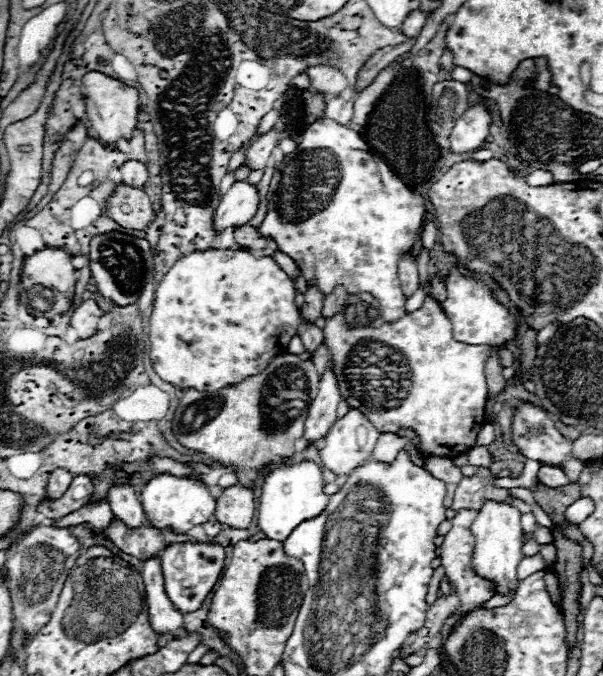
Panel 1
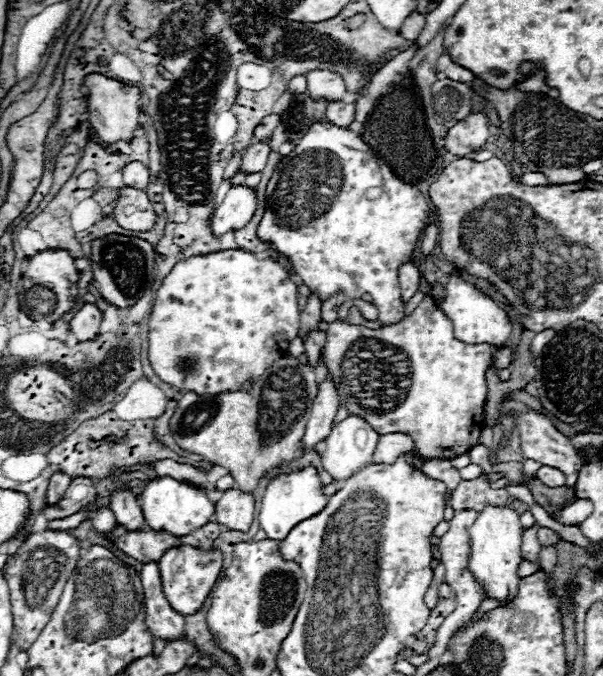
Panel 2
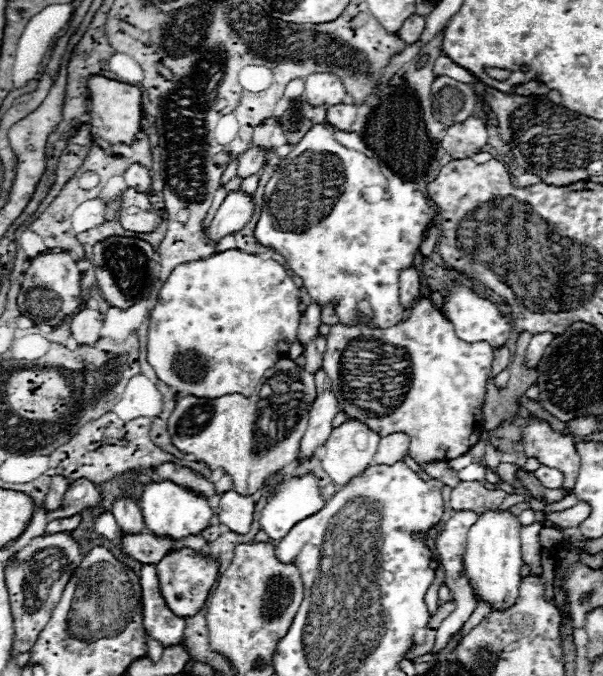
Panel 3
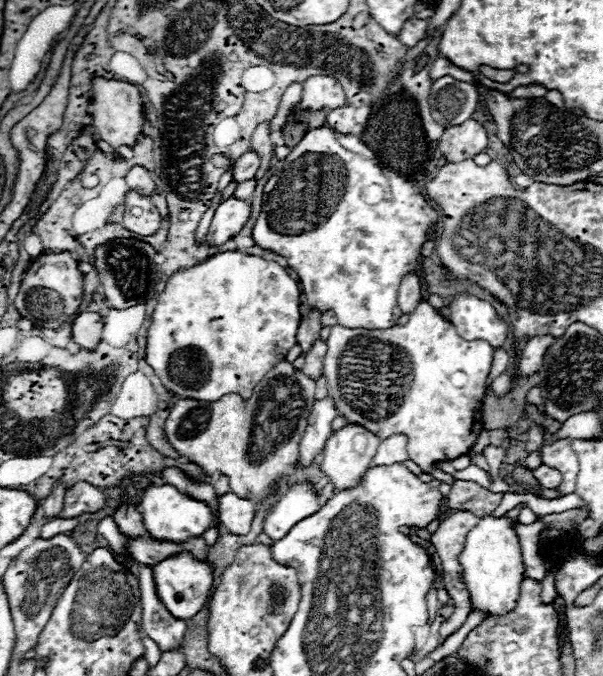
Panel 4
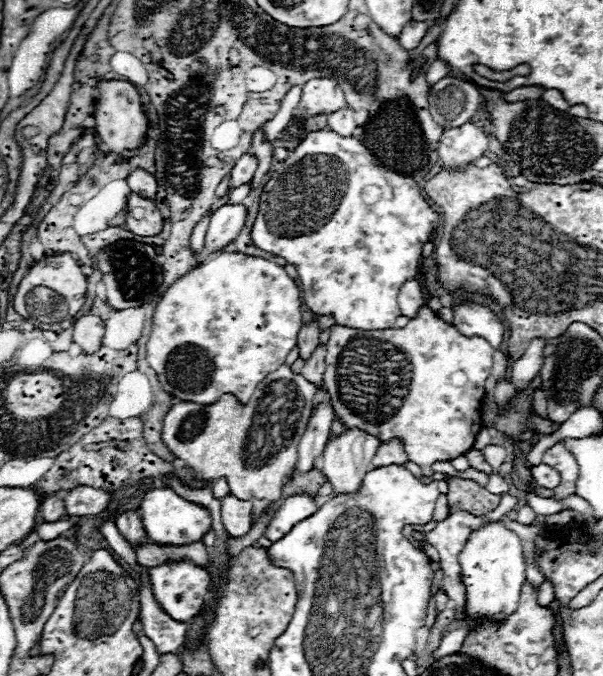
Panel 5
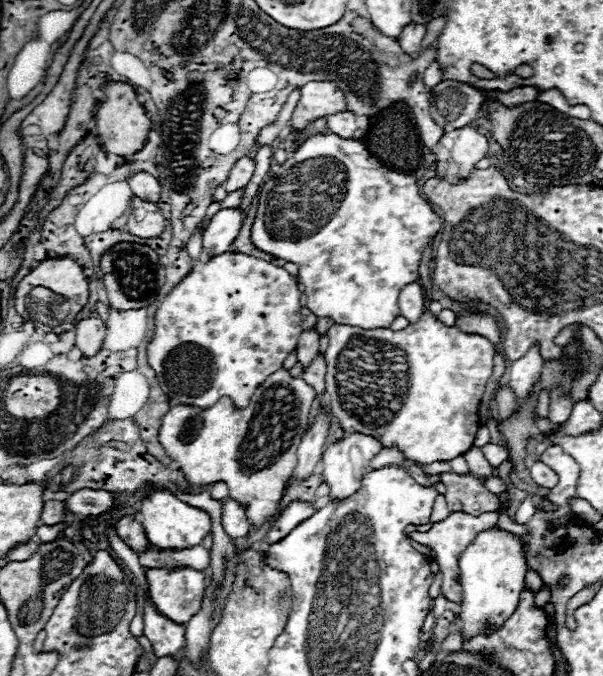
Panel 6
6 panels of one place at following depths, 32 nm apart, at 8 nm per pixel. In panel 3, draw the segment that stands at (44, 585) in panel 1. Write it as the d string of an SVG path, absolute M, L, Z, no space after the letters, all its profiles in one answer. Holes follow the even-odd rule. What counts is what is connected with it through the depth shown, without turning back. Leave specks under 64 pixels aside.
M66 532L36 536L30 540L28 546L18 550L10 558L4 580L8 586L10 608L12 608L12 616L14 616L14 630L16 630L14 650L16 650L16 654L28 652L34 646L40 630L50 620L56 600L60 600L62 590L68 584L72 572L78 568L80 560L82 560L80 544Z

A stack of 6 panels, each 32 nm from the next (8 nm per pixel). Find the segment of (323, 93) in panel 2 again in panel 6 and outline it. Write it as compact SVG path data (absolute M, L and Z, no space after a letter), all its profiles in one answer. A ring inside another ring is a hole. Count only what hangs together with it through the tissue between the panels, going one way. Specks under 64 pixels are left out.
M314 80L300 88L300 102L294 108L290 126L294 130L302 130L306 128L308 122L342 112L344 108L346 108L344 92L336 88L336 84L332 84L330 80L320 80L320 82Z

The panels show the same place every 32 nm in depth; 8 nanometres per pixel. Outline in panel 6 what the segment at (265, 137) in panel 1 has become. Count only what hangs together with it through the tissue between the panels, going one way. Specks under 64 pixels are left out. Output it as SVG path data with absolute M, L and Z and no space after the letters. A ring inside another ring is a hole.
M242 156L242 158L234 164L234 168L230 170L230 176L228 176L228 180L226 180L226 192L234 192L234 190L246 186L246 184L250 182L254 170L256 170L254 158Z

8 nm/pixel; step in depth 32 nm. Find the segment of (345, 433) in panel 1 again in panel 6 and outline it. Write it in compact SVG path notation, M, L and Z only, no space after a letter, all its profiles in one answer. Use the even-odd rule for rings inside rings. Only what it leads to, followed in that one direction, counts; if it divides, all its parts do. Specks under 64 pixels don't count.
M352 432L326 446L322 456L322 474L330 486L332 500L350 496L360 488L362 476L370 470L370 460L380 452L382 444L374 436Z

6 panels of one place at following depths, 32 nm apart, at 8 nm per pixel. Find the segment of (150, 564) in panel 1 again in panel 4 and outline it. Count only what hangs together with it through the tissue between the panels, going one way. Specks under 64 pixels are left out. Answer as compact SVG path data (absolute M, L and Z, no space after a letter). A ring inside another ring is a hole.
M142 566L140 574L140 602L142 602L142 630L148 638L152 638L162 652L174 650L182 644L186 622L174 618L162 604L156 592L154 568Z

